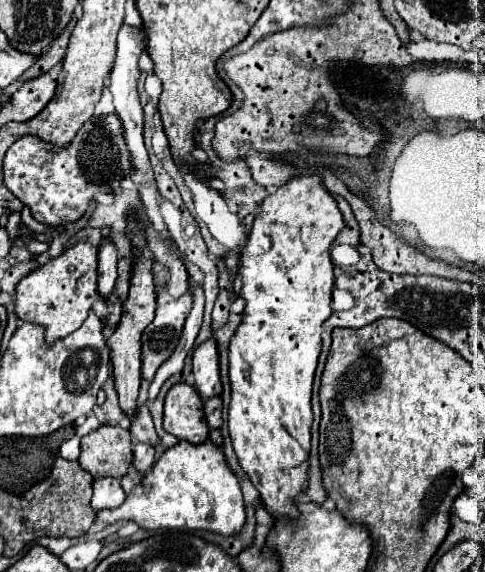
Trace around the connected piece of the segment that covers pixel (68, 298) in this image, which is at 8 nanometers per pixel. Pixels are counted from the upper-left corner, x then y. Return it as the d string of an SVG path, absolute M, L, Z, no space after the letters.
M76 243L50 263L38 267L24 277L16 287L16 315L22 321L34 321L46 327L46 343L62 339L76 331L88 311L100 297L96 295L96 269L98 269L98 247L90 243Z

